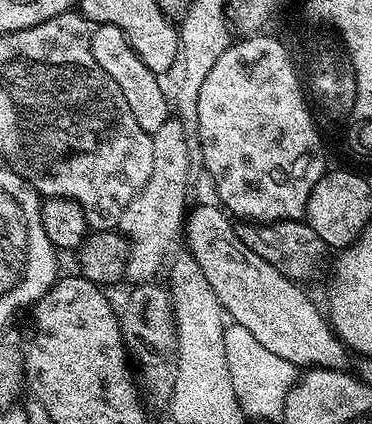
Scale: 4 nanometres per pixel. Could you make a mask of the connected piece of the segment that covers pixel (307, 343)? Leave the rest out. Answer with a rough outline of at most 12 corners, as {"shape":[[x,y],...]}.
{"shape":[[216,203],[183,241],[226,317],[298,370],[350,367],[302,285]]}

